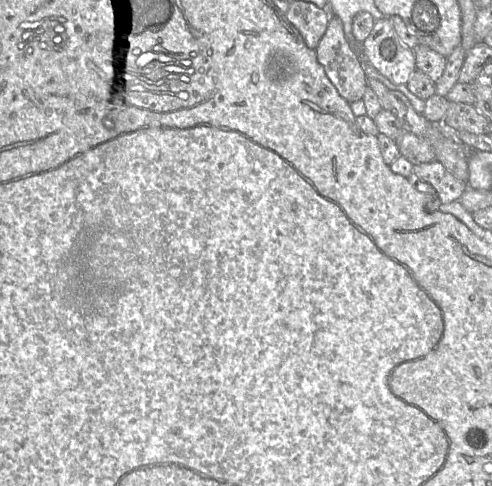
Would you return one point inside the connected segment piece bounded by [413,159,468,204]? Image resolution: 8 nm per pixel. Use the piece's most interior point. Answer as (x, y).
(448, 188)

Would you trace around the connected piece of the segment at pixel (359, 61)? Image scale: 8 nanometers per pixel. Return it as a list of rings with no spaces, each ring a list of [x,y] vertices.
[[[331,16],[315,51],[318,62],[339,94],[349,103],[361,100],[367,89],[363,59],[346,39],[338,17]]]

